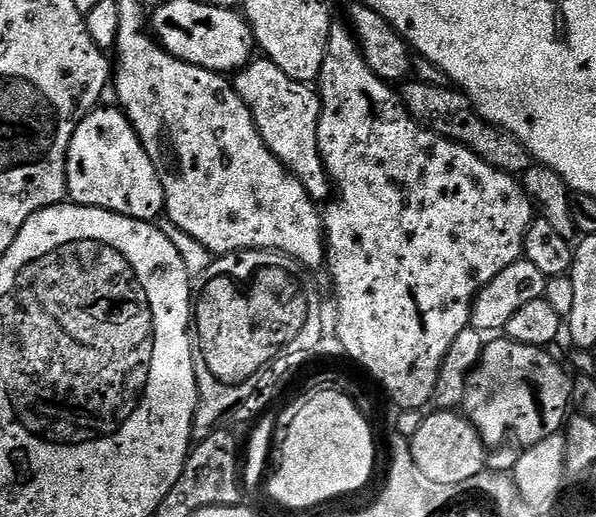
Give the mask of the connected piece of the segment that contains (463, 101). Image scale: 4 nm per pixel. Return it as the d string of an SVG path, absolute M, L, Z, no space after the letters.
M407 81L402 84L401 94L407 111L423 126L430 127L438 135L444 135L446 139L452 139L454 143L465 145L470 151L477 153L481 161L493 165L493 169L501 169L506 175L522 177L533 165L531 154L525 145L502 127L495 127L489 121L482 119L475 111L471 100L462 91L437 88L436 85L418 81Z

